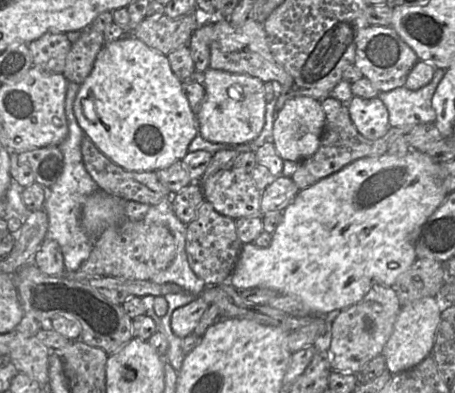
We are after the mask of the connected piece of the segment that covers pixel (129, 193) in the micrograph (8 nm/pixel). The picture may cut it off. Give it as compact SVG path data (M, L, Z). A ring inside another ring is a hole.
M84 132L81 139L81 153L84 166L98 189L110 195L124 200L154 205L175 194L159 181L155 171L129 171L115 164L97 148Z

